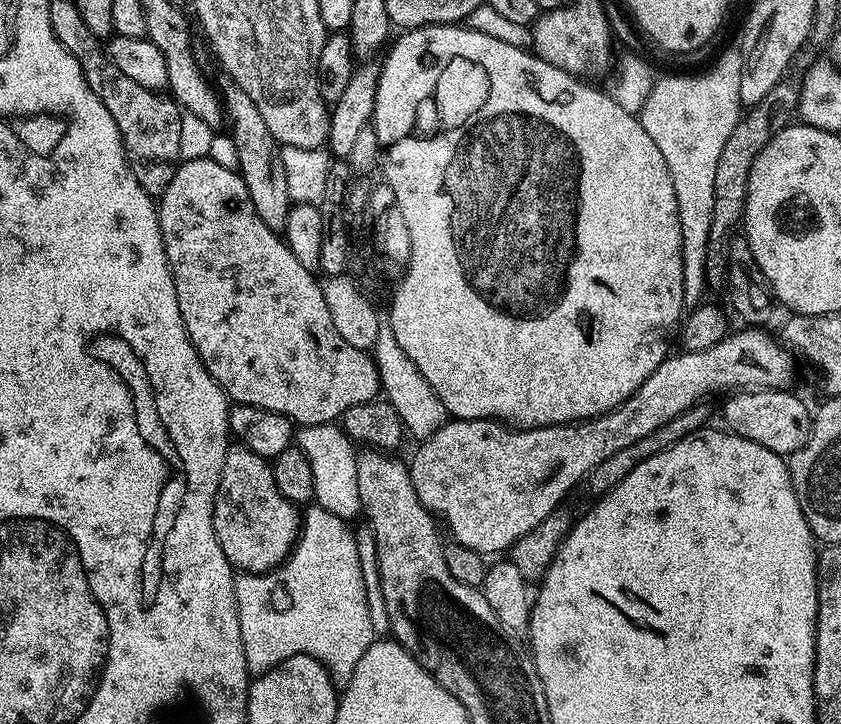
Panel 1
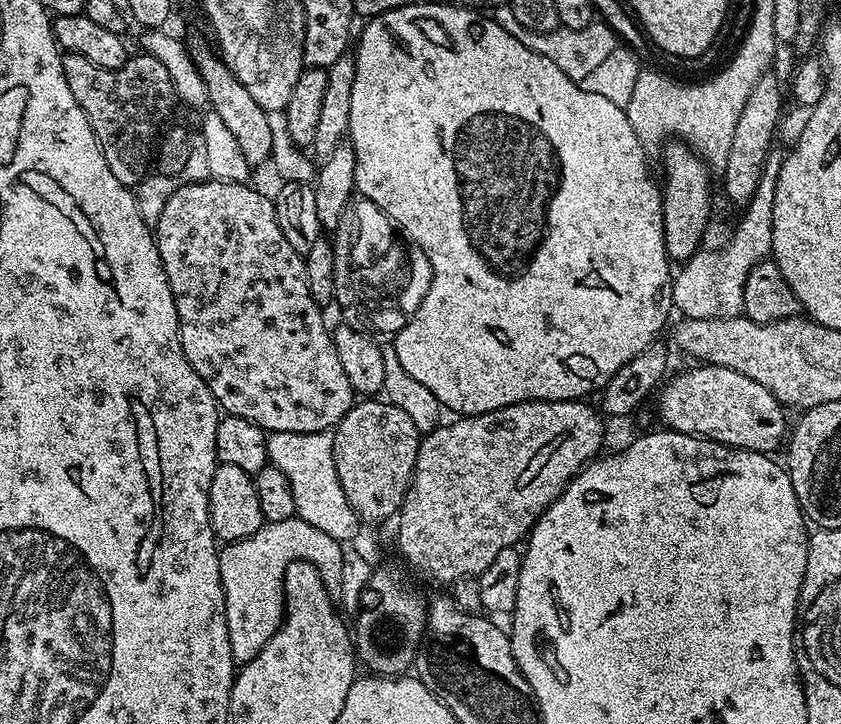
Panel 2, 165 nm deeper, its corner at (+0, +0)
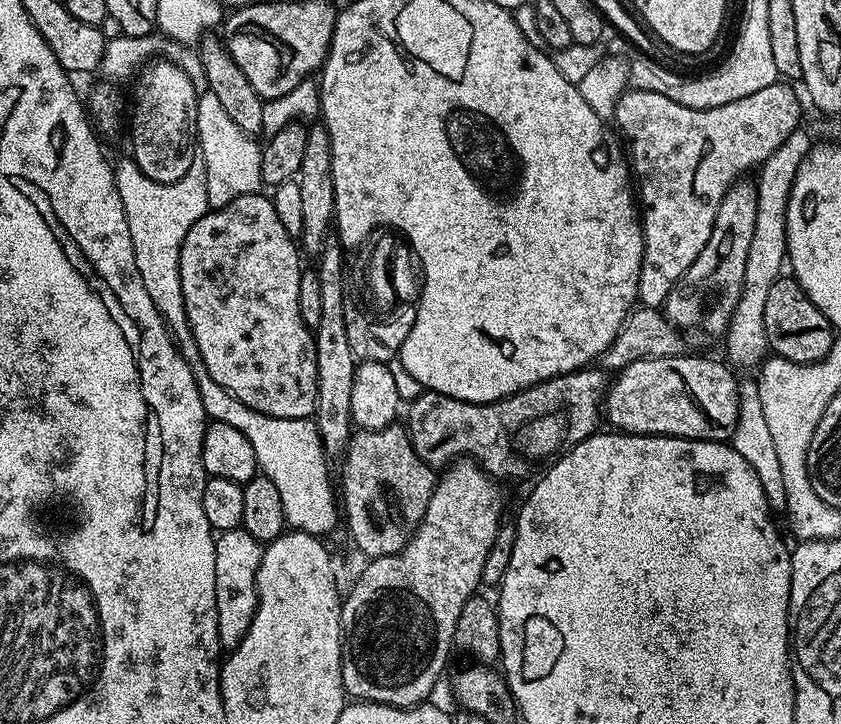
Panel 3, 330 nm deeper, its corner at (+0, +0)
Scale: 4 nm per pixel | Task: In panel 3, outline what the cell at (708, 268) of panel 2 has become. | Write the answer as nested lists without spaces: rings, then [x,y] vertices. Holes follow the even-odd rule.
[[[802,128],[792,131],[782,145],[770,154],[770,158],[764,160],[757,173],[757,221],[754,222],[753,241],[750,242],[746,256],[746,276],[742,294],[728,324],[728,329],[734,336],[734,344],[738,344],[738,328],[760,328],[760,320],[765,320],[767,295],[770,294],[774,282],[780,278],[786,264],[785,210],[788,207],[789,190],[792,189],[798,166],[812,147],[812,142],[806,138],[804,131]]]

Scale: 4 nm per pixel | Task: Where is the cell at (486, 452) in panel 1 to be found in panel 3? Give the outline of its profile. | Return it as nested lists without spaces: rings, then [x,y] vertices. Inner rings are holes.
[[[461,458],[453,460],[439,473],[434,494],[426,506],[424,520],[416,527],[416,533],[406,542],[401,552],[389,556],[378,556],[367,561],[368,565],[360,572],[356,585],[343,597],[340,606],[340,665],[342,666],[342,682],[345,693],[353,701],[367,702],[370,704],[389,704],[395,708],[415,708],[416,705],[425,703],[428,696],[436,688],[436,679],[444,672],[444,663],[448,660],[448,651],[453,651],[458,626],[458,614],[462,614],[462,606],[481,587],[482,565],[486,562],[486,554],[490,554],[490,542],[494,542],[494,534],[502,522],[500,516],[504,512],[504,496],[500,493],[501,485],[493,480],[475,460]]]

